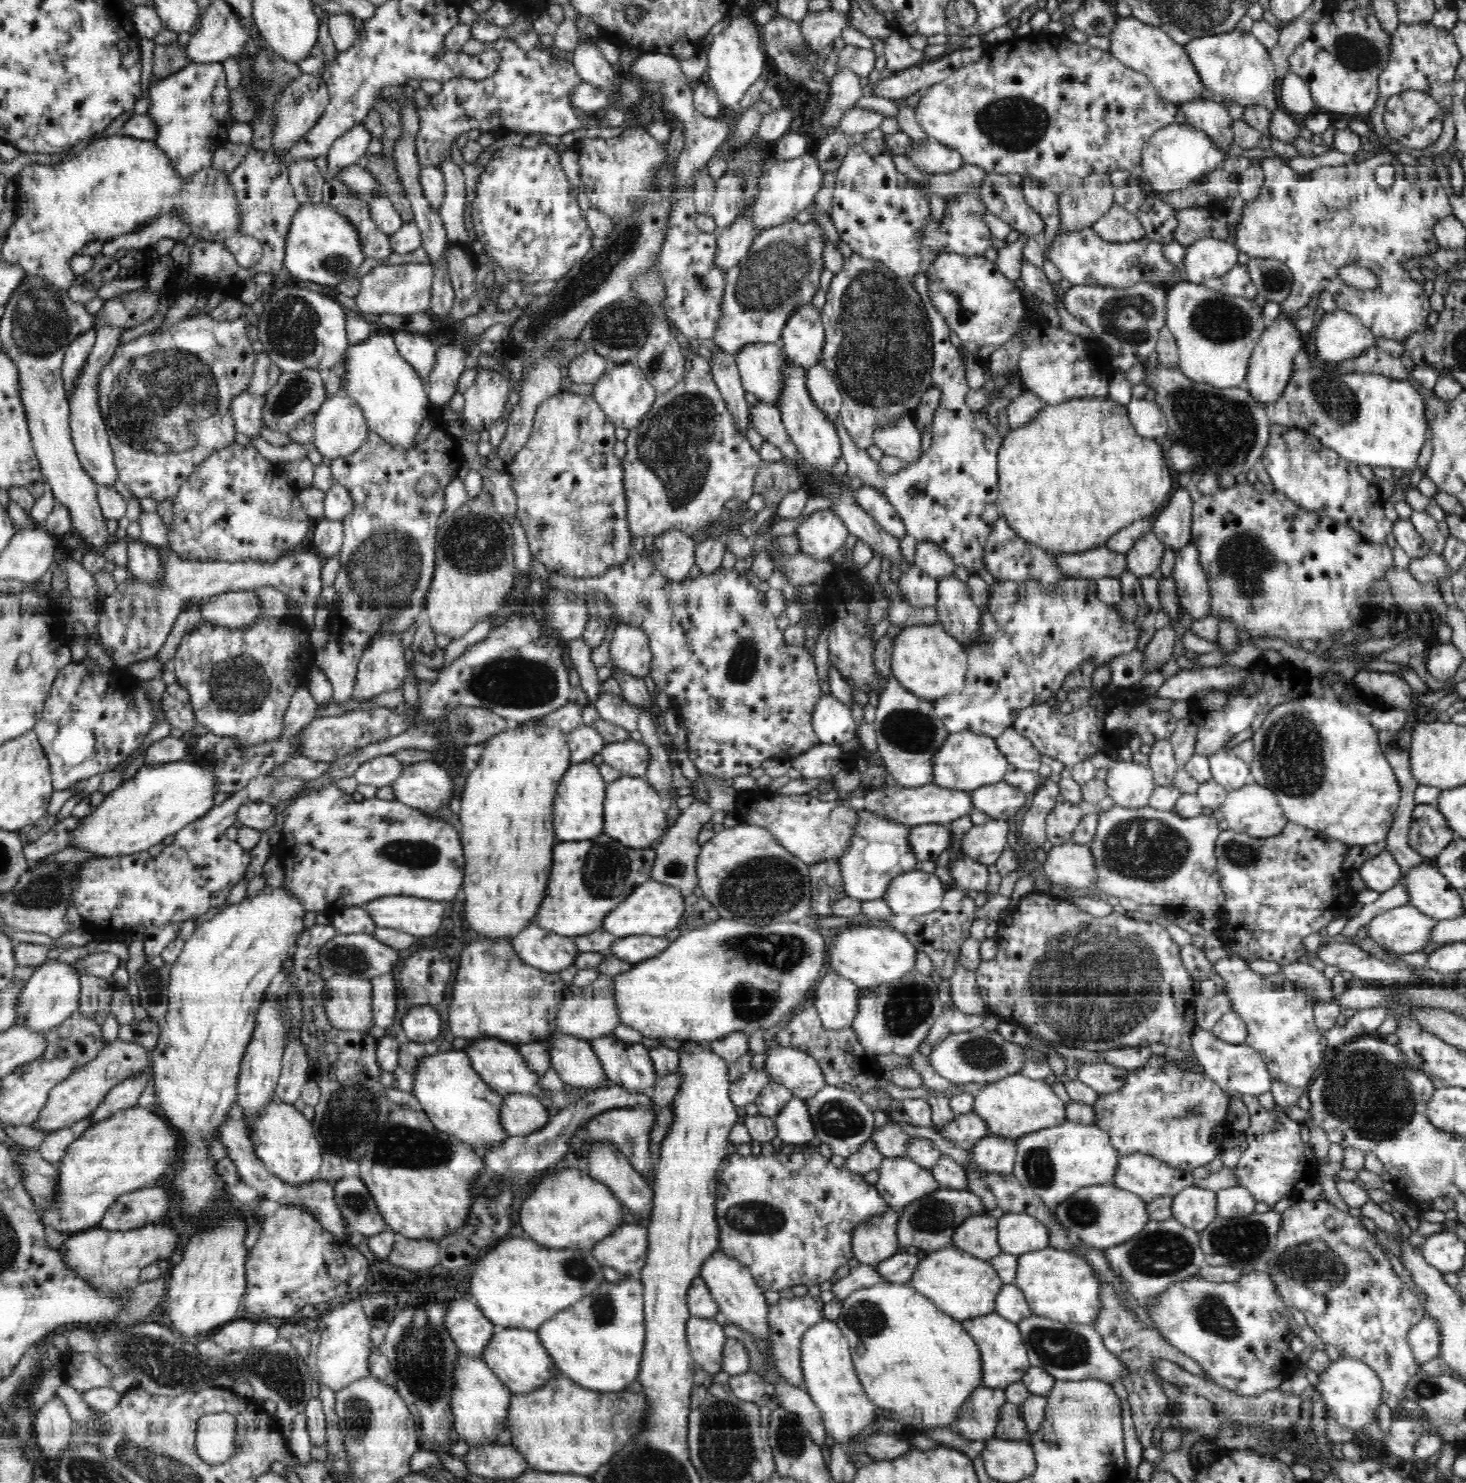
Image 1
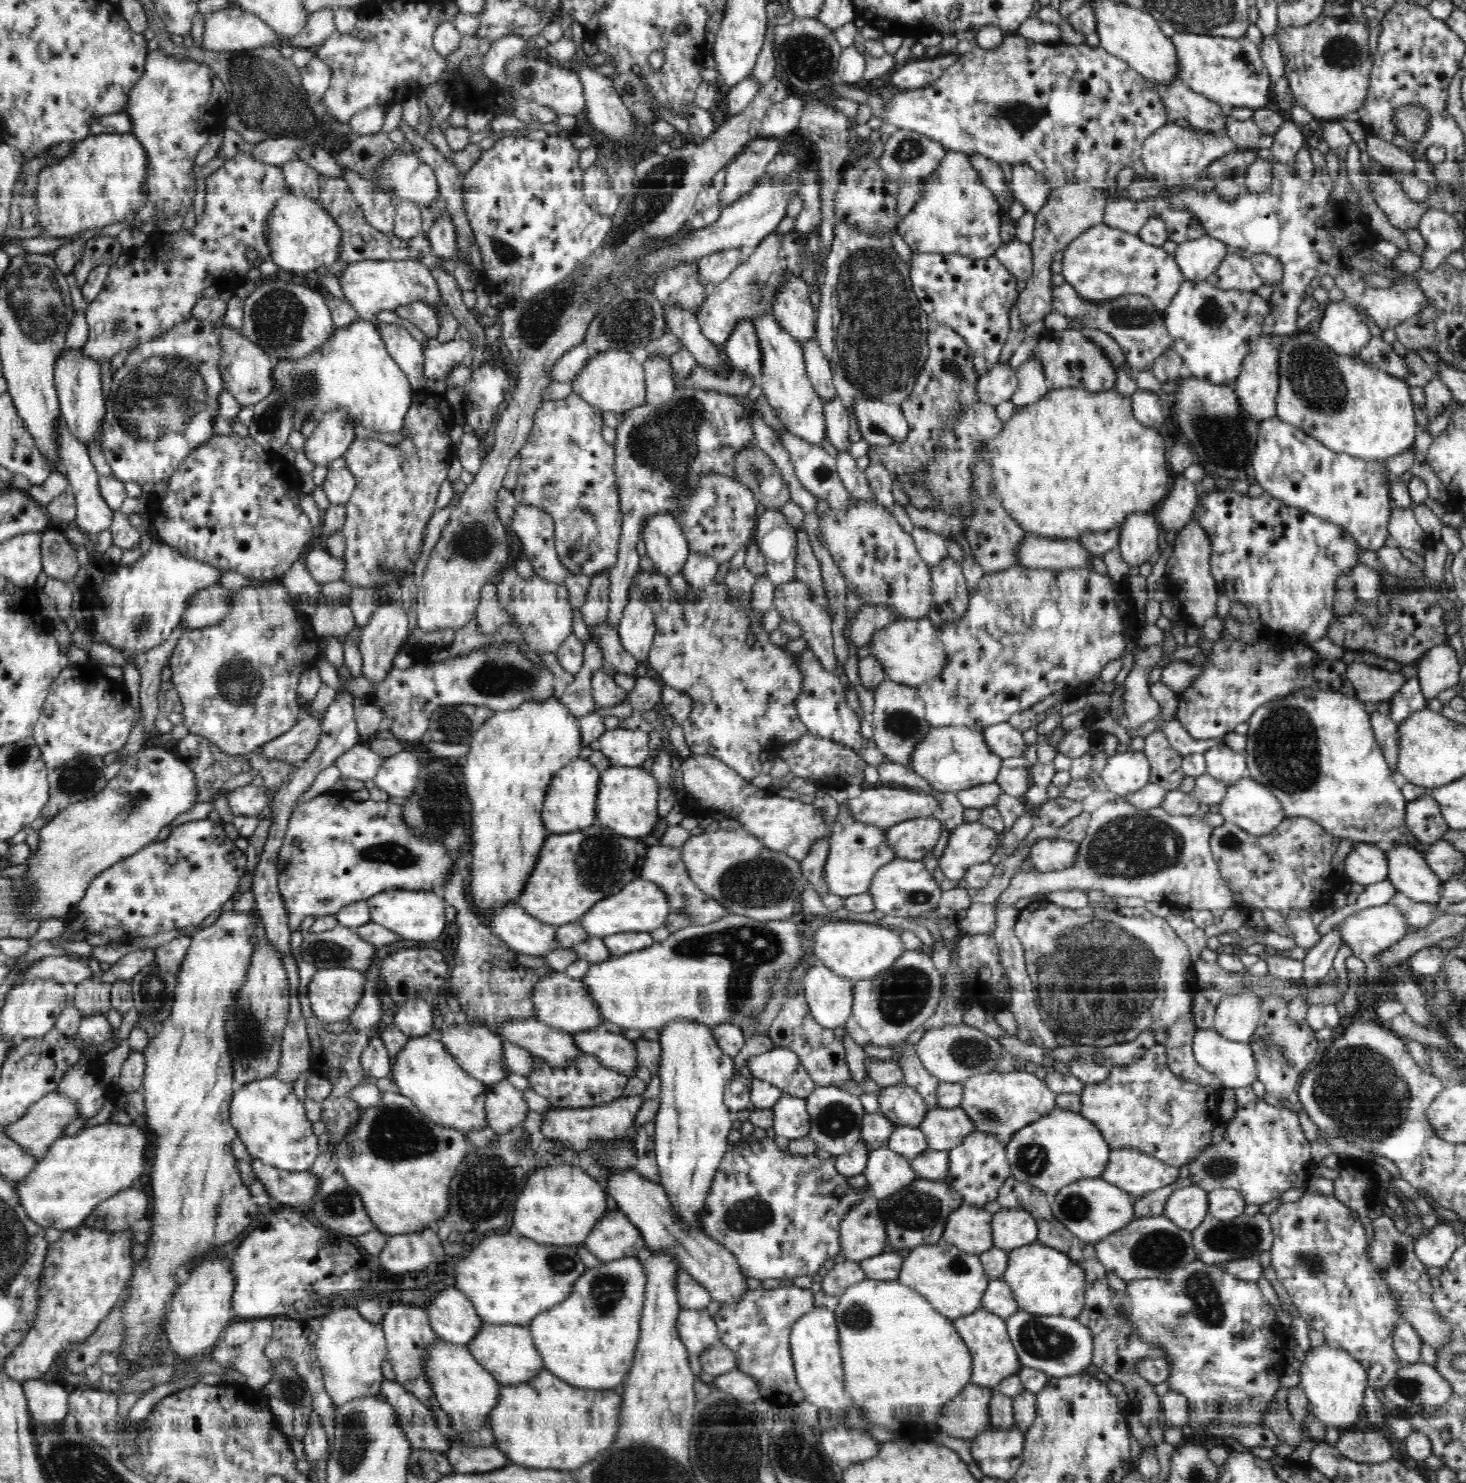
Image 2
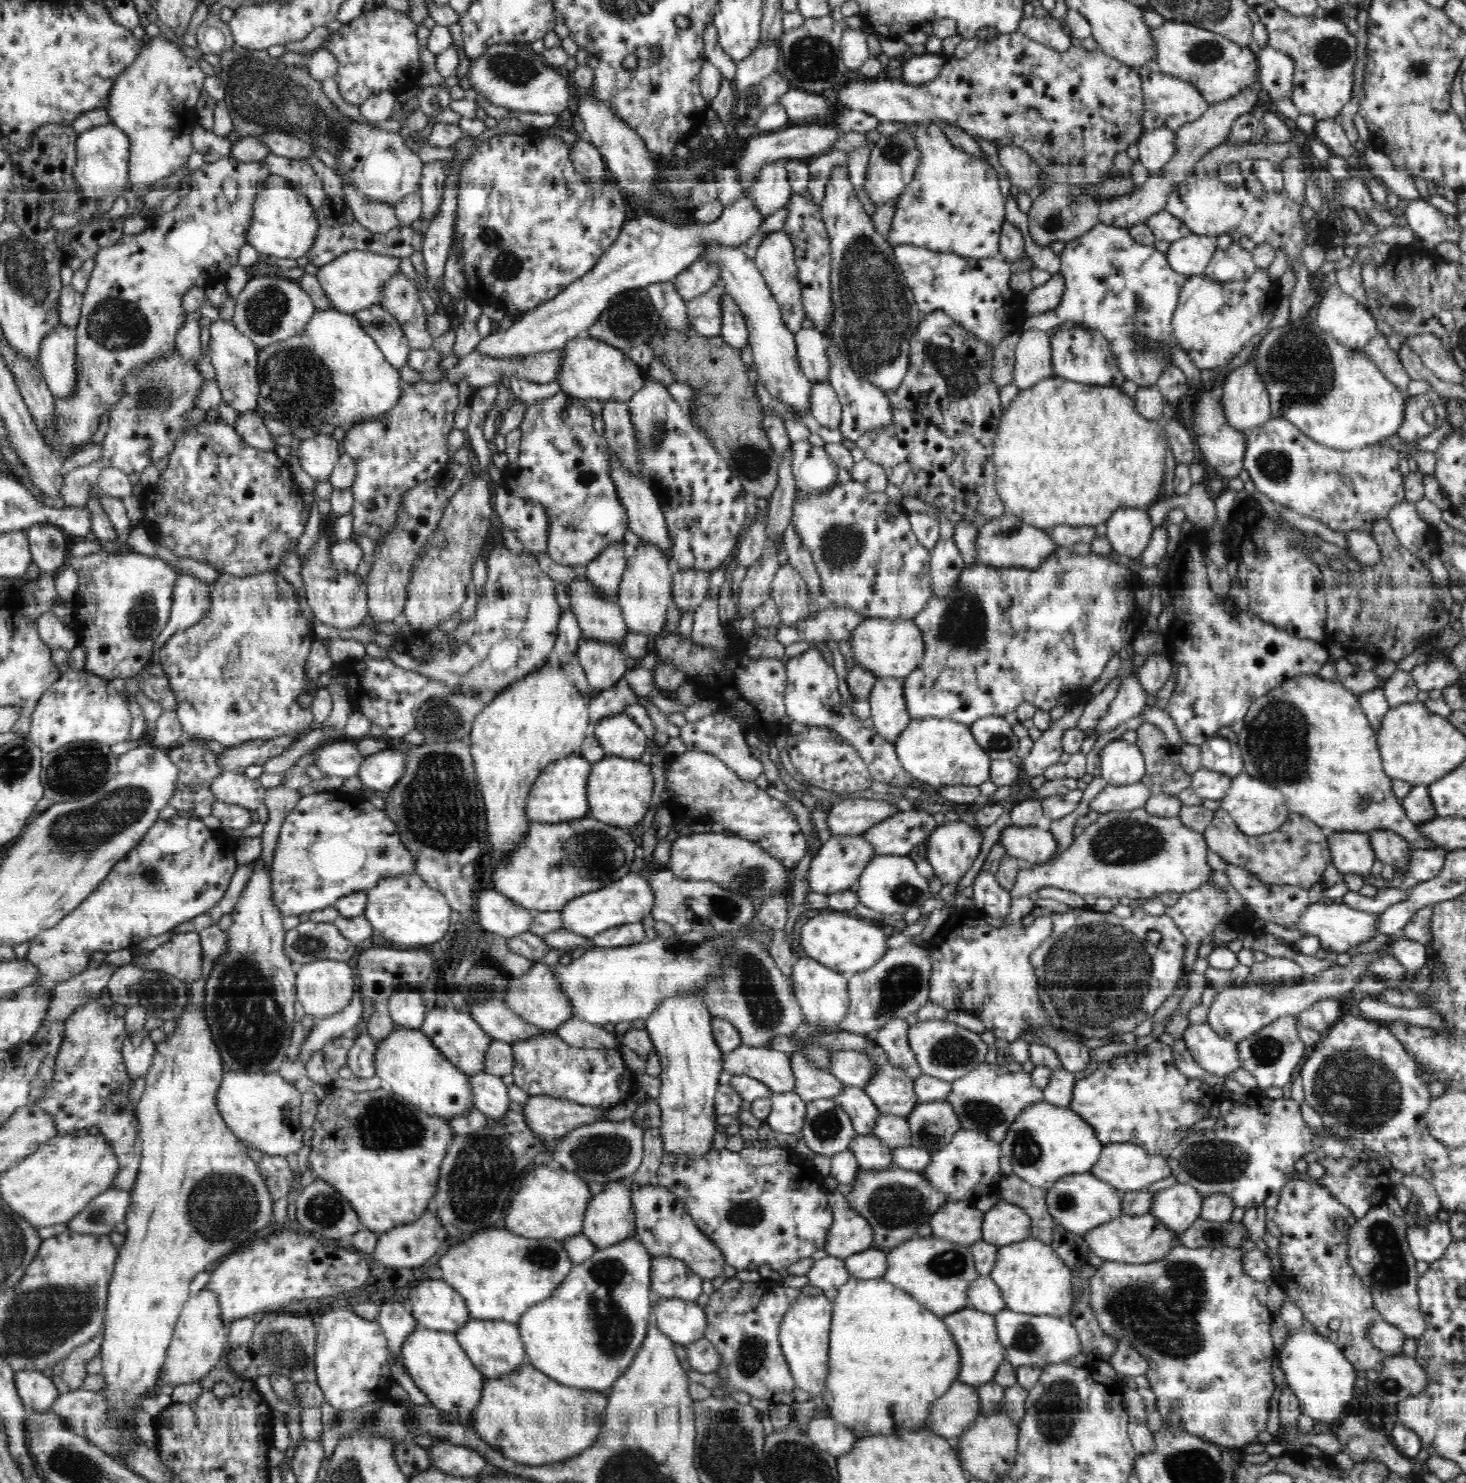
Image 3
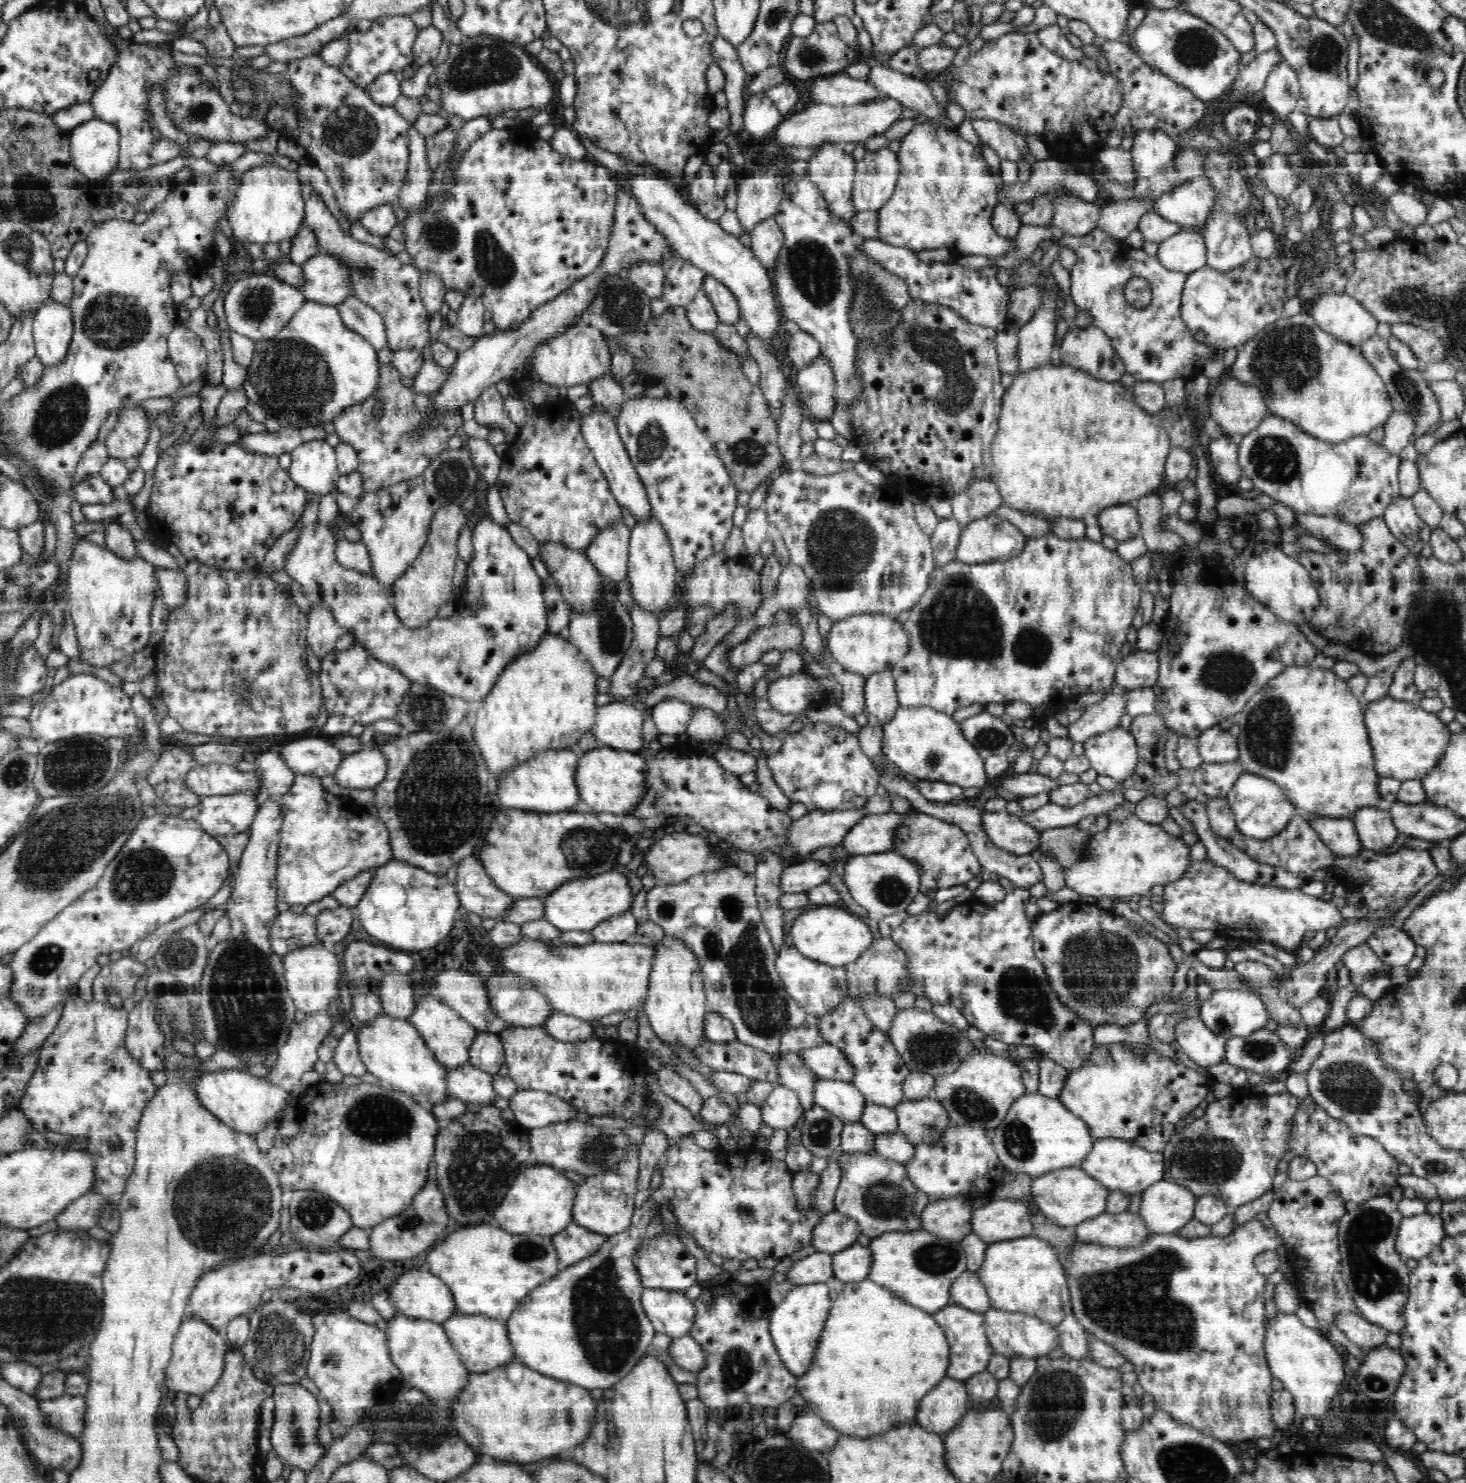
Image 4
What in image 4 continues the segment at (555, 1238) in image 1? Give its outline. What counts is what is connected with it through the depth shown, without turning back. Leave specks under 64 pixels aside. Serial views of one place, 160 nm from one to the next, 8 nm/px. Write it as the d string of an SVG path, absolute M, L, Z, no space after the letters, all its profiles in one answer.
M547 1165L523 1167L504 1196L504 1202L493 1212L491 1223L512 1234L552 1236L573 1222L572 1207L575 1200L576 1185L558 1170Z

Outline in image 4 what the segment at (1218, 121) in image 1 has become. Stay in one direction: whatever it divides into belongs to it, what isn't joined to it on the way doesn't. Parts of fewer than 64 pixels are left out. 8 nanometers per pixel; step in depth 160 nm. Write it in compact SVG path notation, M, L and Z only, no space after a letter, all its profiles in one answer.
M1103 39L1099 48L1106 59L1108 71L1119 80L1120 90L1123 92L1119 111L1111 118L1120 135L1134 138L1140 131L1160 129L1175 137L1198 127L1198 123L1206 115L1207 102L1194 96L1189 88L1176 84L1169 76L1154 70L1128 43Z

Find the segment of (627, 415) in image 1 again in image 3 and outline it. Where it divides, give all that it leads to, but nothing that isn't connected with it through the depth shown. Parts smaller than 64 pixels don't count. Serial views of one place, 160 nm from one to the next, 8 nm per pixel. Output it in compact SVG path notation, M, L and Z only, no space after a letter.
M590 335L586 338L571 339L561 350L563 357L557 372L557 383L562 392L583 401L596 398L602 402L628 402L644 386L648 377L664 385L675 381L671 370L666 368L663 362L654 359L643 368L630 361L625 351Z

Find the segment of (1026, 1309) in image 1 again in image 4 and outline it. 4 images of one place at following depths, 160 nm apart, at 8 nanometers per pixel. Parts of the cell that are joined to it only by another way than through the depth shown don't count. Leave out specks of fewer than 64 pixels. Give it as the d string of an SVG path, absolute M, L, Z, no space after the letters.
M966 1271L952 1282L950 1300L954 1305L960 1305L972 1312L986 1312L991 1306L986 1287L981 1283L976 1273Z

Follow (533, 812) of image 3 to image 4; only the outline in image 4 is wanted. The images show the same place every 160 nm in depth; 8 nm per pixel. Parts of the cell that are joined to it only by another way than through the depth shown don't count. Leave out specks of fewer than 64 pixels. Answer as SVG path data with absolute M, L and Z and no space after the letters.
M567 748L539 752L538 756L518 763L494 783L498 788L496 796L500 798L500 804L509 809L539 813L570 811L580 800L575 776L578 763L578 756Z

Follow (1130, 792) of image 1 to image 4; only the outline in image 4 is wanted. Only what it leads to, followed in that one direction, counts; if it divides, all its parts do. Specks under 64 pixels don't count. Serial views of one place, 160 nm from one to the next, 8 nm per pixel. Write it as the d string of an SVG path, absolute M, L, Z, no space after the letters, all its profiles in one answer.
M1118 726L1083 742L1084 756L1098 775L1112 777L1119 784L1134 774L1138 762L1134 735Z

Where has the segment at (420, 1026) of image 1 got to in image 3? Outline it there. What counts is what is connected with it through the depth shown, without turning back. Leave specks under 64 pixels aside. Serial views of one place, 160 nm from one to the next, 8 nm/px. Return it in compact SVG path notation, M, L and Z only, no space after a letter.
M402 989L394 992L385 1002L384 1008L396 1025L412 1029L419 1029L426 1016L424 1000L420 997L418 990Z

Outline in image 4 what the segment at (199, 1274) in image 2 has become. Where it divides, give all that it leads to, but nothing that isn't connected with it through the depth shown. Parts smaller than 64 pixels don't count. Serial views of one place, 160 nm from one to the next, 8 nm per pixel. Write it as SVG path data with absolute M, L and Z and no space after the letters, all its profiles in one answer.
M199 1318L182 1322L172 1345L172 1356L165 1373L165 1384L172 1392L203 1397L208 1394L224 1372L225 1354L231 1349L227 1329L214 1329Z

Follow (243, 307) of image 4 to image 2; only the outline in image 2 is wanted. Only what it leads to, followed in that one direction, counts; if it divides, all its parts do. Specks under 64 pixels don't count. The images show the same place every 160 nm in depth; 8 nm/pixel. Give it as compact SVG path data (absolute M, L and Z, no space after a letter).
M272 278L265 280L244 300L244 316L241 327L243 335L258 345L274 362L278 359L301 359L308 353L319 351L321 344L327 341L336 328L328 309L328 302L322 294L312 288L294 285L286 281Z

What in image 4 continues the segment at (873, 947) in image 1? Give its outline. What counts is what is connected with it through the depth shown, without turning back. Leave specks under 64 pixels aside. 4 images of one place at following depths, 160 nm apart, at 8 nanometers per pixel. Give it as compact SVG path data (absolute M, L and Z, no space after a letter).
M832 905L807 908L807 912L799 915L792 922L789 935L792 936L795 949L804 956L821 963L841 967L845 967L862 956L874 940L867 919L842 908L832 908Z

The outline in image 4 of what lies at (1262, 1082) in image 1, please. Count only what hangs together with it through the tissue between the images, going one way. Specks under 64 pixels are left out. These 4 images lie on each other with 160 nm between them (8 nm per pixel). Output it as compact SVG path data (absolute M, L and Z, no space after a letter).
M1184 1017L1175 1024L1175 1040L1182 1050L1201 1068L1225 1060L1227 1038L1212 1032L1198 1017Z

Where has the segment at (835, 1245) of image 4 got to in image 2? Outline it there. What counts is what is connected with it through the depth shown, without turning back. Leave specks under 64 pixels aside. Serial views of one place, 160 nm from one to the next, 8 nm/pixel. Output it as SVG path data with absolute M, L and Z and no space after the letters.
M869 1196L844 1215L839 1226L839 1245L846 1261L859 1264L862 1260L884 1254L887 1232L879 1206L878 1199Z

